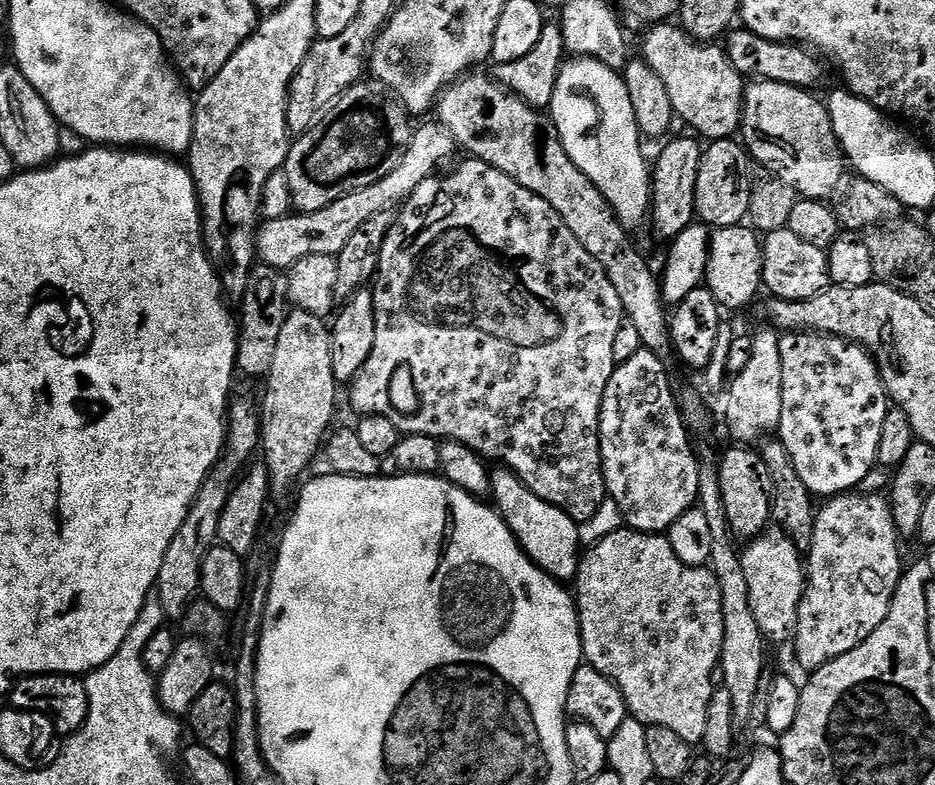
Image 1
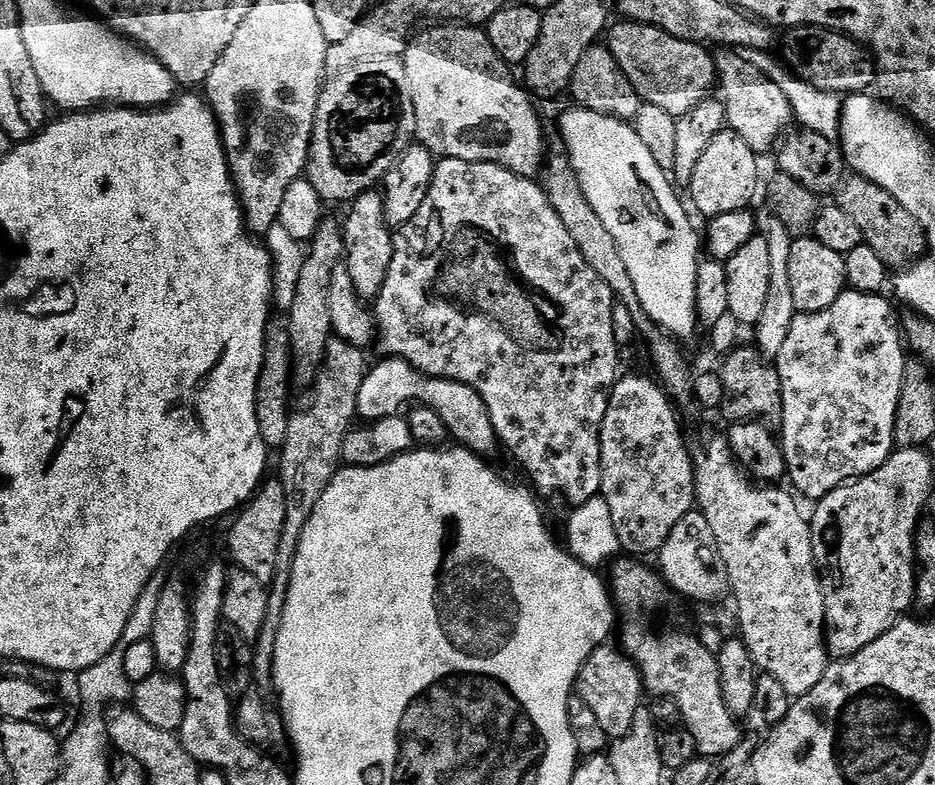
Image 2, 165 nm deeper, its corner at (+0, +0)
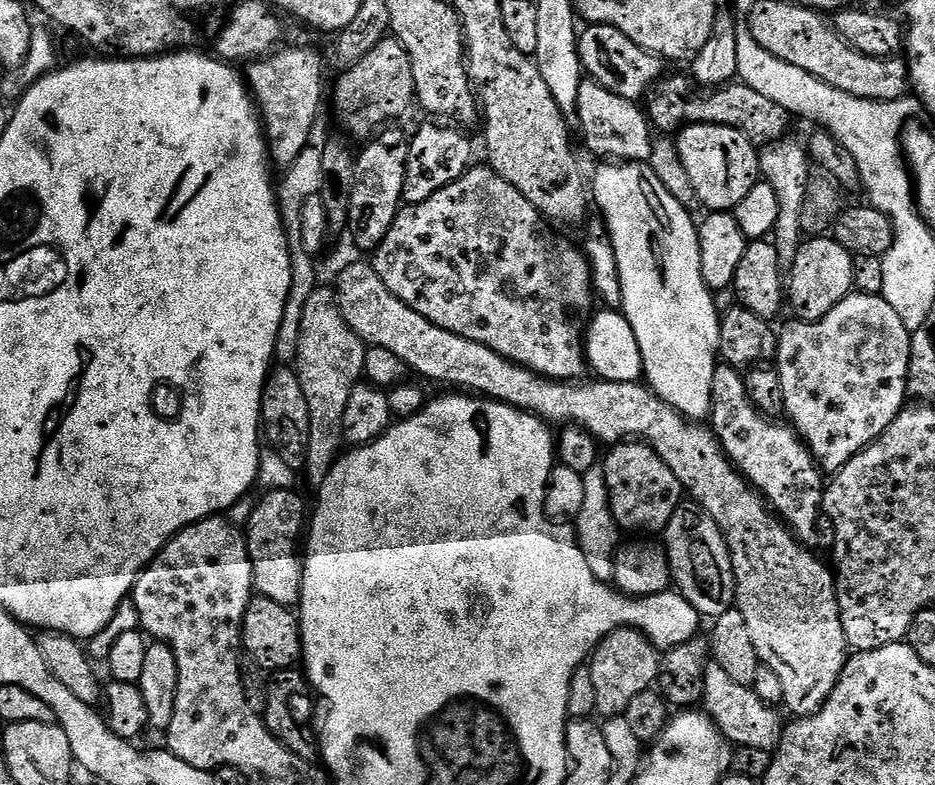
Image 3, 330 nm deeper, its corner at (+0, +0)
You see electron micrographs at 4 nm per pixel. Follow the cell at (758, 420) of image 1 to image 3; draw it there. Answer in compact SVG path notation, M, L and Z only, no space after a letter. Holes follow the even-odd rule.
M791 138L776 140L772 144L763 145L760 152L760 175L763 183L774 190L774 198L778 200L778 220L772 228L771 239L778 250L780 267L791 270L794 266L796 251L805 239L802 230L802 198L806 198L806 186L810 171L810 157L805 145Z

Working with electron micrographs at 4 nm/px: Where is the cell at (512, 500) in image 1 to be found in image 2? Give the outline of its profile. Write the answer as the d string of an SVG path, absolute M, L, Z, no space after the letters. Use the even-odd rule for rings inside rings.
M397 356L380 358L377 364L373 363L369 367L362 378L362 386L358 389L356 414L361 421L371 422L395 416L415 404L434 410L434 414L440 415L442 422L446 422L449 437L459 447L468 448L485 458L491 457L491 452L498 448L494 422L490 422L486 402L482 402L482 394L478 394L474 386L437 376L428 377L425 372L419 372L410 362Z

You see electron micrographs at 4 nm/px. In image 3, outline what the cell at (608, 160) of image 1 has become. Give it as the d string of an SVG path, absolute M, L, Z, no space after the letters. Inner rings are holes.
M604 162L596 172L596 177L590 180L590 196L600 207L599 215L604 221L604 226L608 230L608 236L614 246L614 254L618 254L618 274L622 278L622 314L630 322L634 330L634 338L638 338L638 350L642 354L644 370L643 379L647 387L652 389L652 393L662 402L666 402L675 412L680 412L693 422L704 422L709 419L712 411L712 383L714 382L714 370L718 363L718 353L720 351L720 317L721 313L716 312L714 293L711 288L702 282L702 262L700 261L700 251L698 250L698 234L696 233L698 224L694 219L693 213L684 208L683 204L662 186L658 179L658 174L654 174L651 164L647 162Z

